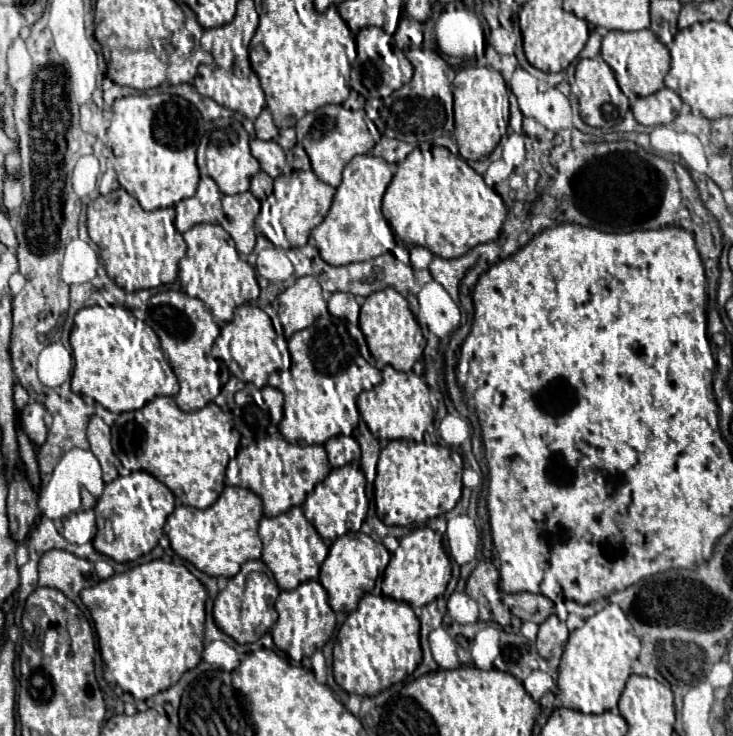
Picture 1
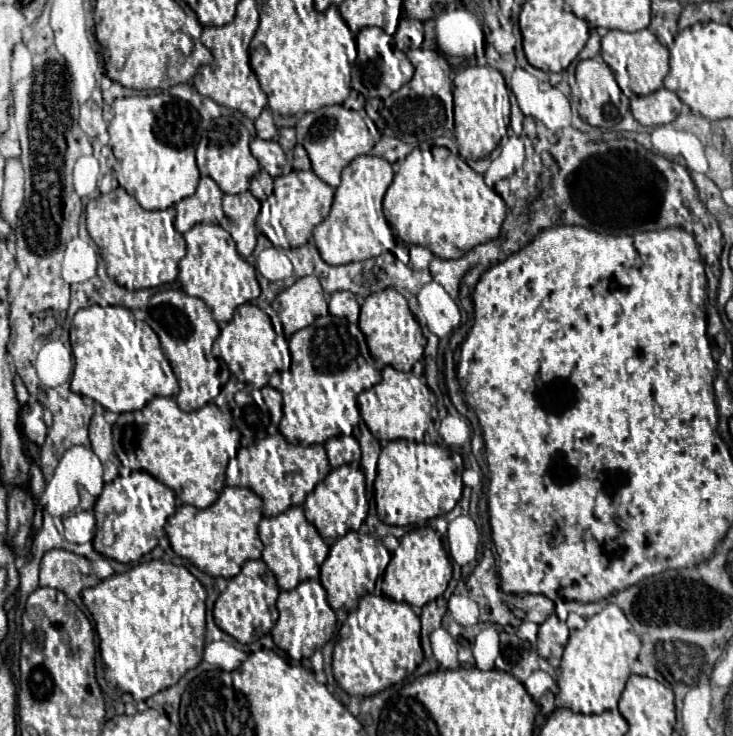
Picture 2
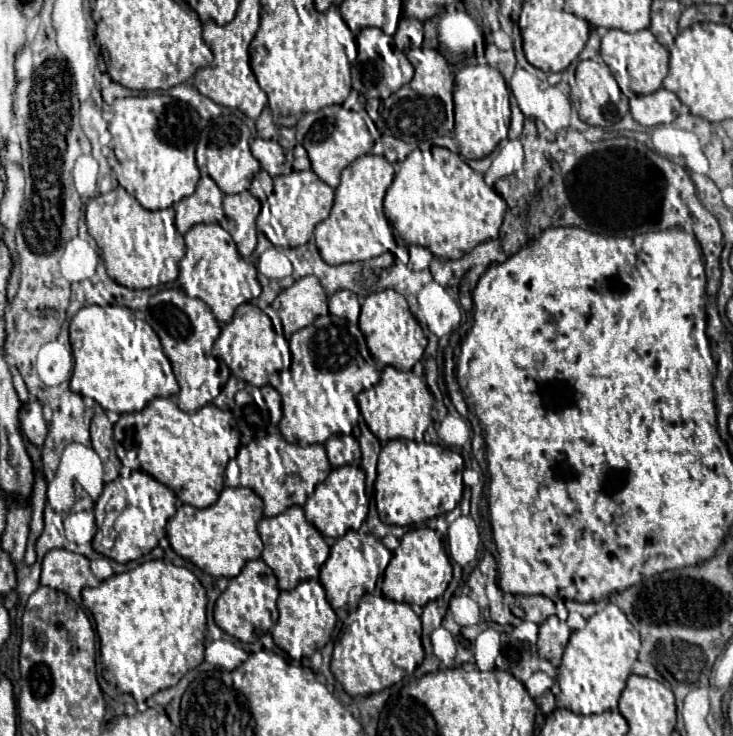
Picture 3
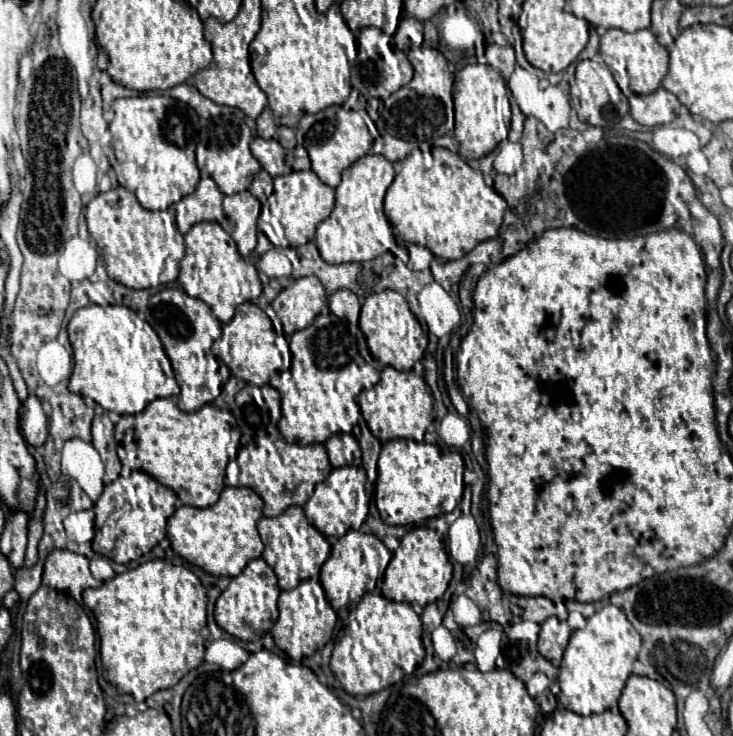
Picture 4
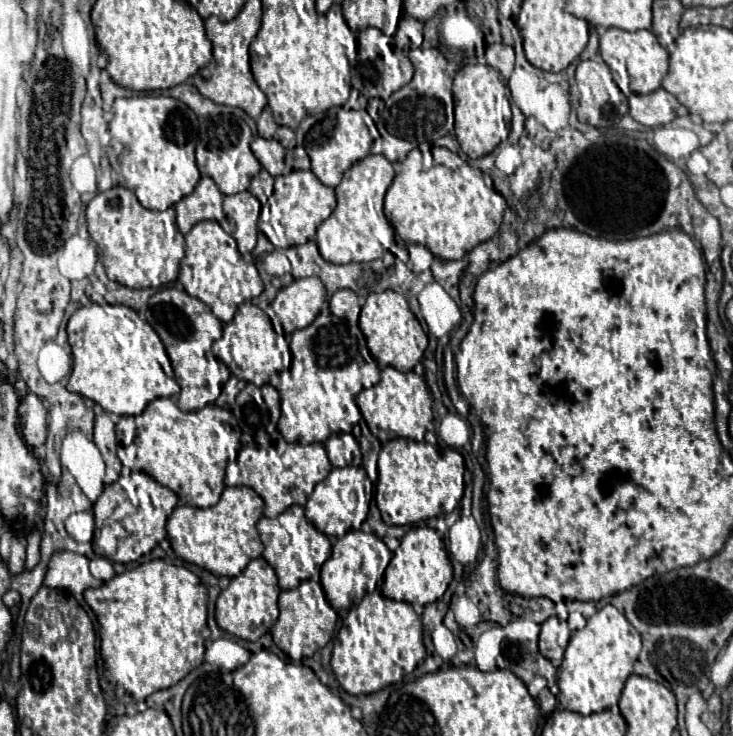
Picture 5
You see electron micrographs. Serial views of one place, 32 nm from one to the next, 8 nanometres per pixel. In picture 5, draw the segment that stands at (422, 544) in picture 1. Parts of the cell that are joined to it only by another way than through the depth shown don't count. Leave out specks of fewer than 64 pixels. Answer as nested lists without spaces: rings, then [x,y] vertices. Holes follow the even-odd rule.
[[[418,526],[412,528],[408,534],[404,534],[400,546],[394,550],[392,560],[384,572],[382,594],[392,600],[404,600],[410,604],[426,606],[442,598],[450,582],[452,582],[452,562],[448,558],[442,538],[436,534],[434,528]]]

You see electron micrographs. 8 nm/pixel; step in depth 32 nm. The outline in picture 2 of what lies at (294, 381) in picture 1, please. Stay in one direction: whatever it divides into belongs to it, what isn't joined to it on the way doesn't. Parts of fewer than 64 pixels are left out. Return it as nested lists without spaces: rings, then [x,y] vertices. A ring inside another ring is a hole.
[[[320,316],[312,326],[302,328],[300,332],[292,334],[290,338],[290,354],[291,366],[288,371],[278,372],[272,376],[272,386],[276,390],[280,390],[283,398],[283,416],[280,422],[280,432],[284,434],[284,438],[290,444],[324,444],[328,438],[332,436],[340,436],[340,434],[352,434],[352,428],[358,424],[360,420],[360,412],[358,412],[358,404],[356,404],[356,396],[363,390],[370,389],[381,380],[379,371],[373,367],[374,359],[368,349],[366,338],[358,329],[358,334],[352,334],[357,340],[350,336],[351,330],[348,332],[348,322],[344,318],[336,318],[336,316]]]

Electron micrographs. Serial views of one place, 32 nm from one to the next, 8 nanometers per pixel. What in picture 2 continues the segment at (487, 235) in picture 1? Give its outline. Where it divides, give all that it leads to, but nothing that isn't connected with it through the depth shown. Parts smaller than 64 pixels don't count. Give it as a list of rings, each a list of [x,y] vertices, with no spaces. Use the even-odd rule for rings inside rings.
[[[414,148],[406,160],[396,163],[394,166],[394,182],[386,190],[384,196],[384,216],[392,230],[408,244],[418,244],[430,248],[430,252],[438,258],[460,258],[464,252],[472,250],[478,244],[484,244],[488,240],[498,238],[502,220],[506,216],[506,202],[500,198],[493,186],[490,188],[484,184],[482,174],[474,172],[458,154],[452,154],[448,148],[438,148],[438,158],[428,168],[424,166],[424,156],[420,148]]]

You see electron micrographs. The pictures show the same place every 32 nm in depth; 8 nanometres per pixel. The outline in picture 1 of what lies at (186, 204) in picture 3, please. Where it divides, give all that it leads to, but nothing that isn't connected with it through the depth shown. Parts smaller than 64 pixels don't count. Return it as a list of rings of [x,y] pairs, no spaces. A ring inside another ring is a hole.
[[[208,176],[200,178],[198,190],[192,198],[180,200],[176,208],[174,226],[178,232],[186,232],[196,224],[210,222],[210,224],[224,224],[226,216],[222,212],[222,192],[218,190],[216,182]]]

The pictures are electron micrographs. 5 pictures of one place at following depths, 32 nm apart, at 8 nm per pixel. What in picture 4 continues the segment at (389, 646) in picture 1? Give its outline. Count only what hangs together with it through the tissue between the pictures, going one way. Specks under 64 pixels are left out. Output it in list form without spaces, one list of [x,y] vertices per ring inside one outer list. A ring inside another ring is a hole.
[[[366,594],[338,632],[330,668],[348,694],[374,694],[400,682],[406,674],[412,674],[416,666],[422,664],[424,654],[422,620],[412,606],[408,602],[388,600],[380,594]]]

